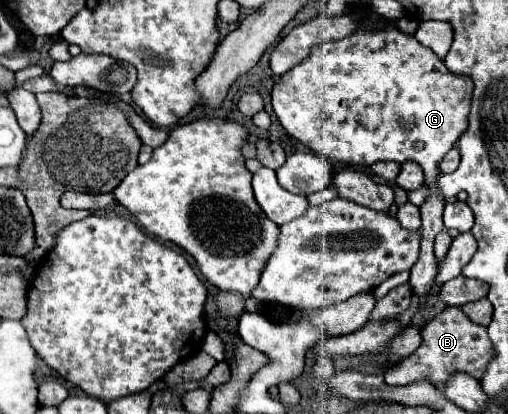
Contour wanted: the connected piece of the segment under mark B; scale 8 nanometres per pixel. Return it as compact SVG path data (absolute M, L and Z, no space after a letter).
M446 307L432 321L428 321L420 333L422 343L416 353L384 373L388 385L408 385L420 379L428 379L436 389L442 389L452 373L468 373L480 381L484 365L488 365L488 357L492 357L492 341L488 341L488 329L484 325L470 321L460 307Z

